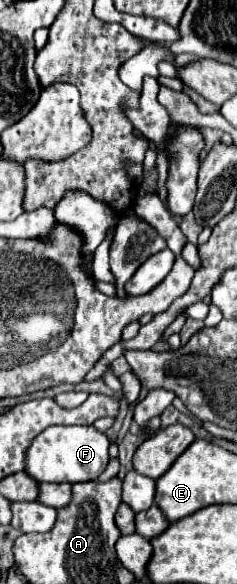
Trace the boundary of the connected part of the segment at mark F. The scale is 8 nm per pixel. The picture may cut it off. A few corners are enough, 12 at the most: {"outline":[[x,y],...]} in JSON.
{"outline":[[49,426],[25,452],[37,482],[97,480],[109,438]]}

